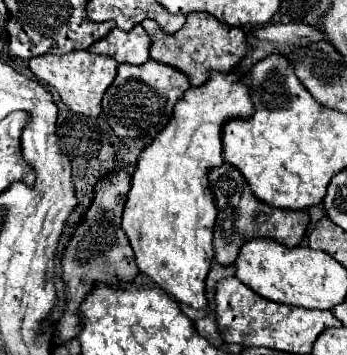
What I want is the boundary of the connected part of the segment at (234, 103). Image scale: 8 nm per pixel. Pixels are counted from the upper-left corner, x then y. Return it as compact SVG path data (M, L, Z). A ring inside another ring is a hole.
M242 71L214 73L200 87L190 87L186 95L174 105L172 119L154 137L154 141L144 147L138 155L136 169L130 181L128 207L122 215L122 229L134 249L138 269L148 275L160 289L164 289L178 303L190 305L192 309L206 311L208 301L204 295L204 279L214 261L212 249L212 229L216 223L216 205L208 189L208 171L222 165L222 127L232 119L248 119L254 113L250 99L250 89L244 85Z

